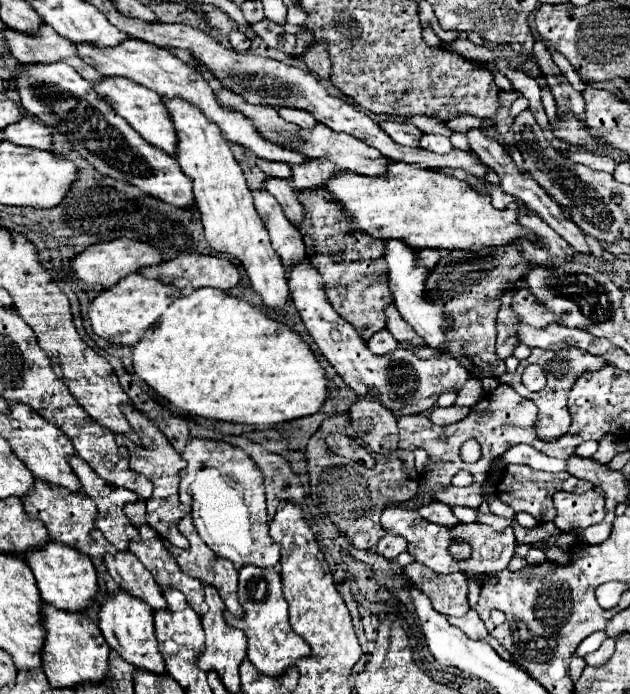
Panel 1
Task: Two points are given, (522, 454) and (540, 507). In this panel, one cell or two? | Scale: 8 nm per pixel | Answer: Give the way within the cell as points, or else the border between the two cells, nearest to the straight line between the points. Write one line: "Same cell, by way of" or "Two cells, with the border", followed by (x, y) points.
Two cells, with the border (504, 466), (512, 463), (517, 465), (526, 465), (530, 468), (533, 468), (534, 470), (546, 471), (549, 473), (566, 471)

